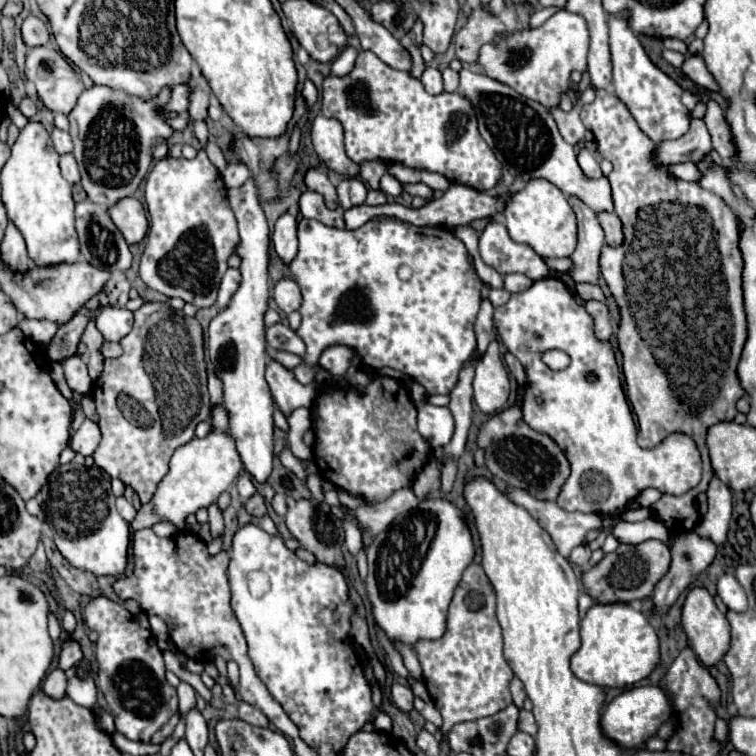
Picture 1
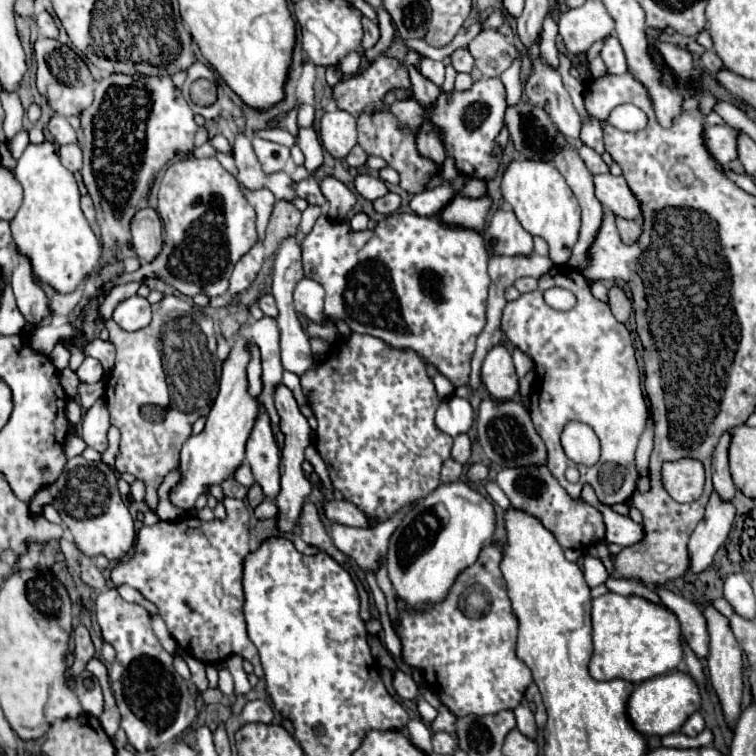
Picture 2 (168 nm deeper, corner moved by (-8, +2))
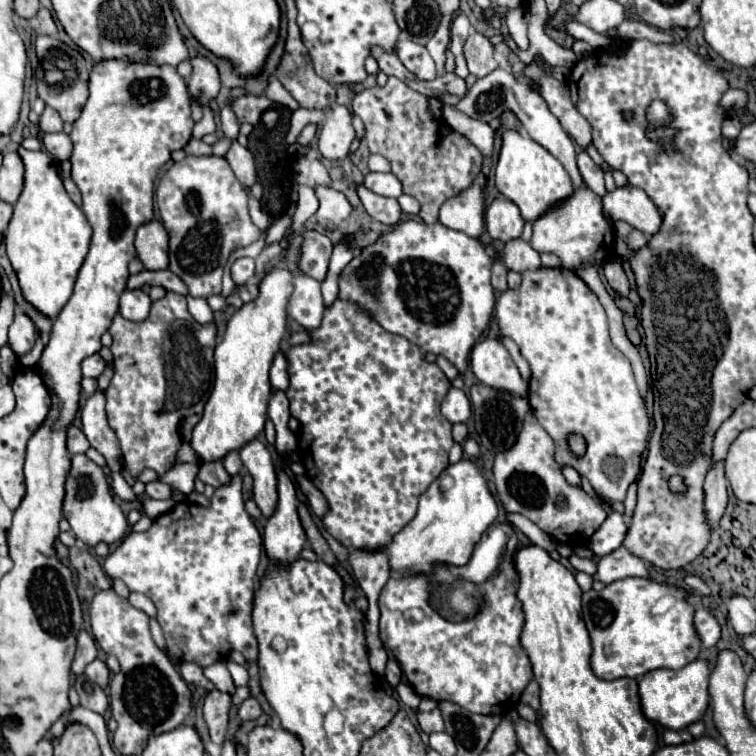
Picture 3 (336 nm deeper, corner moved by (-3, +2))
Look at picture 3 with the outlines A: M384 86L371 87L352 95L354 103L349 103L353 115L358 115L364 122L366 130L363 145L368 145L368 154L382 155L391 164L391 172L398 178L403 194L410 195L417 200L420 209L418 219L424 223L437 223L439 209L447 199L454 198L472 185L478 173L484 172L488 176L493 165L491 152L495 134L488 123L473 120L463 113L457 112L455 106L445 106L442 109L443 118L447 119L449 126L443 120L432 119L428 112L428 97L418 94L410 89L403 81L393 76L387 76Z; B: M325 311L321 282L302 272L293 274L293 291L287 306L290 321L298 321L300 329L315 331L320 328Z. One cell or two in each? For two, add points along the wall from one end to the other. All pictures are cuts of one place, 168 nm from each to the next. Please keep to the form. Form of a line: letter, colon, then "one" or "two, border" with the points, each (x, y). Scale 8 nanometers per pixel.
A: two, border (448, 127), (463, 134), (481, 153), (483, 159), (482, 171)
B: one

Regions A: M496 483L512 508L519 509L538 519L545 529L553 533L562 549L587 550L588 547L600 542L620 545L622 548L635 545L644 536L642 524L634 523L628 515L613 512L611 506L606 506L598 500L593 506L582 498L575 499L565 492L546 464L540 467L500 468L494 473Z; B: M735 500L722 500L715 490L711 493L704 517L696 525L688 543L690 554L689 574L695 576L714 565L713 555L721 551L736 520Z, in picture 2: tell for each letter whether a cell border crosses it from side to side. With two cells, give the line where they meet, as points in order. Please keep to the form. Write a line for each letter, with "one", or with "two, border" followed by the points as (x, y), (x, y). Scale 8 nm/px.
A: two, border (593, 506), (600, 512), (603, 518), (605, 529), (604, 541)
B: one

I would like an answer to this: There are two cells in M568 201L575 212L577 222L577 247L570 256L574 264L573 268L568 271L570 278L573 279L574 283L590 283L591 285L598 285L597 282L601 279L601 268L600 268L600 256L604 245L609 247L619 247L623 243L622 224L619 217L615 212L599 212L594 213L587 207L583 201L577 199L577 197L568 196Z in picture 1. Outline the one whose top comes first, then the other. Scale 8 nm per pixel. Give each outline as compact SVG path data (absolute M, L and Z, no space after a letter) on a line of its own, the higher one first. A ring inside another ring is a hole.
M568 196L568 201L575 212L577 222L577 247L570 256L574 264L568 271L574 283L598 285L601 279L600 256L604 245L604 231L597 220L597 215L577 197Z
M599 212L596 213L597 220L601 224L604 231L606 245L609 247L619 247L623 243L622 224L615 212Z

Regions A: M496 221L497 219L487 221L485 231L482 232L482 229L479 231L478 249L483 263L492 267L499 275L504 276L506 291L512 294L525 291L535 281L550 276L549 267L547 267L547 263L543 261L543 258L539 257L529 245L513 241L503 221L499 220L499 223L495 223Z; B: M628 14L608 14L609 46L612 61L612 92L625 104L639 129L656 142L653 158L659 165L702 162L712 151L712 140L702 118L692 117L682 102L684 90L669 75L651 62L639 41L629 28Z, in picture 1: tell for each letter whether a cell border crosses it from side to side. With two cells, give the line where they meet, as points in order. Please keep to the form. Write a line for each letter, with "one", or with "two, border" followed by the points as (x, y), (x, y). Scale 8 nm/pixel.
A: two, border (504, 276), (509, 273), (521, 273), (525, 274), (533, 282)
B: two, border (692, 117), (689, 121), (689, 128), (683, 134), (673, 139), (663, 139), (656, 142)

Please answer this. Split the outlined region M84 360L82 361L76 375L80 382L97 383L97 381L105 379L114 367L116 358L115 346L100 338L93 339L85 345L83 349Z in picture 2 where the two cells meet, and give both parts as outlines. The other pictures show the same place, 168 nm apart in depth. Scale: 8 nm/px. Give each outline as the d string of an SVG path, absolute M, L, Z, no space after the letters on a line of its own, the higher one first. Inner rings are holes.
M93 339L85 345L83 352L86 356L91 356L101 362L105 375L110 374L114 367L116 349L109 340Z
M91 356L84 357L76 375L83 383L97 383L106 377L101 362Z

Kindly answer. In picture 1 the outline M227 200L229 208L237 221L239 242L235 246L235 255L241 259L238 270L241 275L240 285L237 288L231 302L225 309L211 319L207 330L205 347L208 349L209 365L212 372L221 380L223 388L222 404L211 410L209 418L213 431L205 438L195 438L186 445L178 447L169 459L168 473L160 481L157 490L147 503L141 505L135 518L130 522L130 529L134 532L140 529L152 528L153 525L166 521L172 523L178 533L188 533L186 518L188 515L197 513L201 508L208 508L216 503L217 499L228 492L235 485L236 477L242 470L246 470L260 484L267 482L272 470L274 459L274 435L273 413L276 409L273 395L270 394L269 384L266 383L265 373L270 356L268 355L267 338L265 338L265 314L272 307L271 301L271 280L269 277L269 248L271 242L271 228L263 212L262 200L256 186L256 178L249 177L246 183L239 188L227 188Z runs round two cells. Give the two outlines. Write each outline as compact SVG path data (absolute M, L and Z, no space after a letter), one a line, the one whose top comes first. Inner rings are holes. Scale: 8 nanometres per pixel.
M250 176L239 188L227 188L227 200L238 226L239 242L235 246L235 255L241 259L238 267L241 281L229 305L209 322L205 347L212 372L221 380L221 405L228 415L228 435L241 456L243 469L263 484L269 478L274 459L273 413L276 409L265 380L270 360L264 317L272 307L269 277L271 228L263 212L255 177Z
M224 406L212 408L209 420L213 425L211 433L202 439L195 438L173 452L165 478L160 481L151 500L141 505L130 522L130 529L134 532L152 528L160 521L166 521L175 526L176 532L188 533L189 529L185 524L188 515L216 503L223 492L230 491L235 485L236 477L243 470L243 462L232 437L228 435L228 415Z

